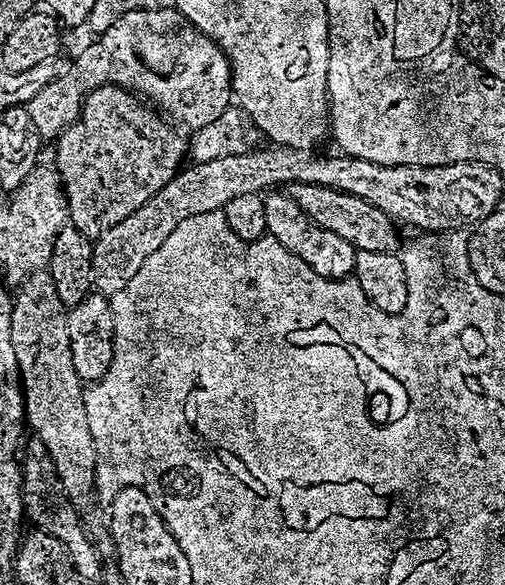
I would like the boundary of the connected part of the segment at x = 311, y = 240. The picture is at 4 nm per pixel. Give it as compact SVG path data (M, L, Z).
M288 195L273 198L270 196L266 205L268 236L283 243L283 247L287 247L295 255L299 255L314 271L331 278L332 281L340 281L356 270L359 250L347 243L347 239L335 235L335 231L329 231L327 227L321 227L319 223L312 221L303 211L303 207L299 207L299 203L292 201Z

